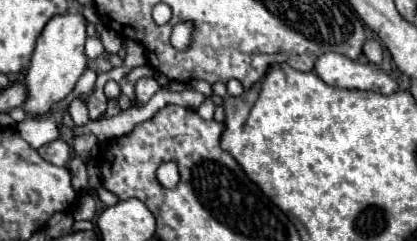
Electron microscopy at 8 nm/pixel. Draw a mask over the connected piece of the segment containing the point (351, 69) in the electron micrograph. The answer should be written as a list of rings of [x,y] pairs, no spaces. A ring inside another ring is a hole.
[[[323,53],[315,63],[315,71],[327,85],[333,87],[377,91],[383,95],[397,91],[397,81],[391,79],[391,75],[385,71],[377,69],[371,63],[347,59],[339,53]]]

